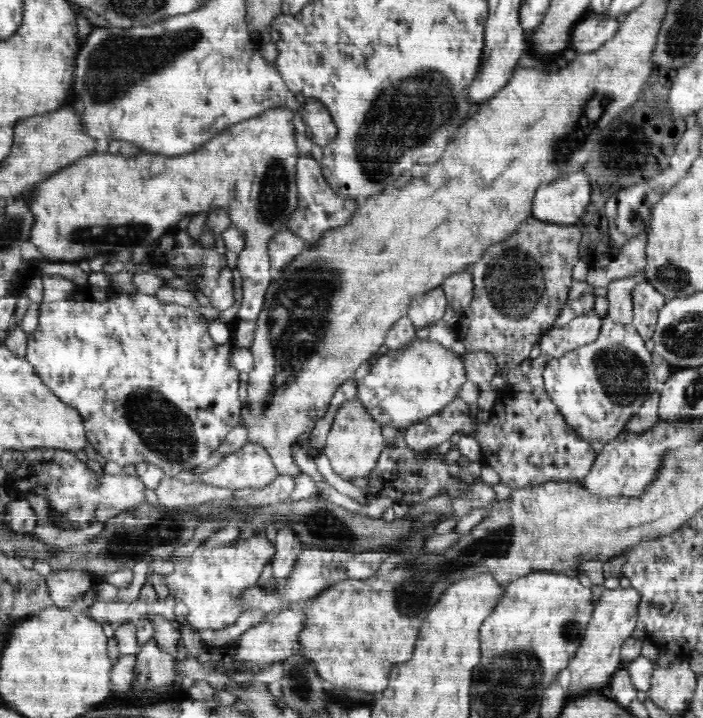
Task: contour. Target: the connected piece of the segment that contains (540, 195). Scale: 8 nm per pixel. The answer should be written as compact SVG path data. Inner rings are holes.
M584 170L562 175L536 190L531 216L547 223L577 225L589 208L591 192L590 178Z

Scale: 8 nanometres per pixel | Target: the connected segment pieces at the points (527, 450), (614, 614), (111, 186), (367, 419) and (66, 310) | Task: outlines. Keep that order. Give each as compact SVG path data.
M591 310L588 314L582 314L577 318L567 322L564 326L558 327L553 325L550 327L539 340L540 355L536 359L531 360L531 371L524 376L523 380L517 384L508 384L498 392L494 406L491 409L491 416L488 421L482 422L472 420L470 418L470 410L468 404L458 396L450 405L440 410L440 413L424 418L424 420L414 423L405 428L406 443L412 449L425 449L426 447L438 446L442 442L446 442L452 434L470 435L470 437L478 441L481 460L484 464L492 467L498 474L498 481L507 484L511 489L518 487L540 486L549 480L572 481L582 478L593 465L593 460L597 452L592 449L590 442L584 442L581 437L567 426L563 420L562 413L558 407L551 401L551 396L545 389L543 372L546 363L549 360L560 358L563 354L574 350L575 348L584 346L586 343L592 342L601 329L601 324L605 318L601 318L596 314L595 310Z
M633 586L603 591L595 604L592 618L585 630L577 654L569 662L570 684L567 698L577 697L582 692L606 692L612 675L625 664L621 660L621 647L638 622L638 604L640 593Z
M270 107L263 110L260 114L247 118L239 123L227 126L222 129L214 138L206 141L198 150L190 154L182 154L180 156L165 157L164 155L154 153L141 153L136 155L127 155L125 153L113 155L105 150L99 150L85 157L80 157L76 162L70 164L67 168L61 169L58 173L52 174L48 179L35 185L32 190L26 190L19 196L29 198L30 209L34 214L34 227L32 230L32 243L42 252L43 258L50 262L78 262L79 260L92 258L97 254L117 252L126 252L131 250L131 260L134 264L144 264L150 261L150 252L158 238L162 237L167 231L175 229L178 220L182 220L184 216L192 216L192 214L200 214L200 212L208 212L203 230L210 230L214 236L223 233L232 223L243 234L243 249L237 253L237 269L240 278L242 278L242 307L239 309L237 319L255 321L260 312L262 312L263 298L266 294L267 286L273 281L275 273L270 268L270 259L268 258L268 242L274 234L286 230L286 222L290 220L290 214L298 208L298 187L296 186L297 163L299 160L298 146L294 141L294 111L286 107Z
M358 398L348 399L342 403L342 406L339 406L334 415L325 440L324 451L334 472L347 482L352 478L362 478L364 475L370 474L385 446L384 440L381 424L378 424L368 413L366 407L362 405L362 401Z
M111 292L104 296L104 300L86 300L86 302L74 302L74 300L61 300L40 303L40 316L38 316L37 328L27 336L27 349L25 358L35 368L36 374L50 387L54 395L62 399L62 402L70 403L85 424L86 438L93 448L114 462L124 466L137 465L139 462L147 462L159 465L166 476L174 477L178 473L198 467L202 462L210 458L210 454L218 449L225 441L227 434L240 423L243 403L240 401L240 371L231 365L231 354L234 345L232 342L218 344L212 340L208 333L208 320L197 309L182 306L180 303L166 303L160 301L156 295L134 293Z

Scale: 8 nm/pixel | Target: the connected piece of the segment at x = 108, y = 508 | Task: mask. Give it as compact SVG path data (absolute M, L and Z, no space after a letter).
M124 472L114 475L104 473L98 484L98 492L102 494L102 498L106 502L98 506L91 524L106 522L136 506L143 509L148 505L146 497L144 497L144 486L144 481L140 481L133 475L126 475Z

